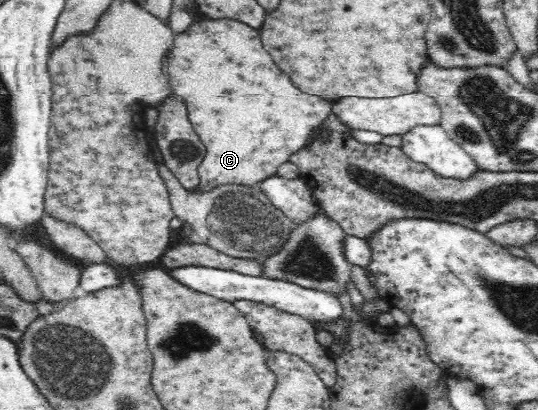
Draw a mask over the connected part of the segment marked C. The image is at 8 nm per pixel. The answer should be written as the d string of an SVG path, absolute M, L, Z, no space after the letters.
M205 17L192 23L187 31L176 32L165 71L169 86L174 94L182 97L188 119L205 147L198 171L200 183L195 188L198 192L218 186L257 186L273 177L280 165L290 161L290 155L312 141L314 131L331 114L333 101L299 91L264 49L260 31L235 19Z

